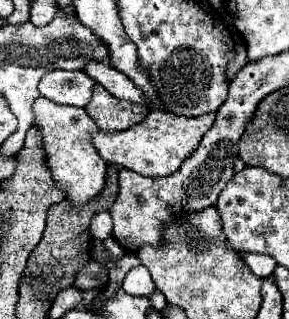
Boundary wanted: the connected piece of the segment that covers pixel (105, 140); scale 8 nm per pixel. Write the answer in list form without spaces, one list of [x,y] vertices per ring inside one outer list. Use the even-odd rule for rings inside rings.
[[[151,109],[145,121],[139,125],[125,129],[121,133],[103,133],[97,131],[91,135],[91,141],[97,149],[97,153],[111,165],[125,167],[129,171],[135,171],[145,177],[165,177],[175,173],[183,159],[191,155],[193,149],[197,149],[199,139],[211,129],[215,121],[215,113],[205,113],[199,117],[179,117],[171,115],[169,111]]]

